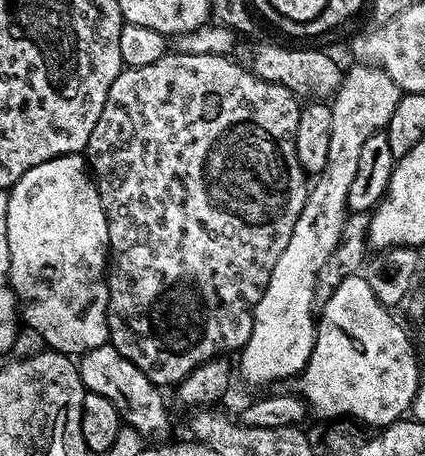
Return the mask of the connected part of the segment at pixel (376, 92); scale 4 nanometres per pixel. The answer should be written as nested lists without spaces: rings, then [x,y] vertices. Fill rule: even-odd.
[[[355,64],[350,71],[344,73],[343,83],[335,91],[329,105],[333,112],[333,125],[329,140],[329,160],[325,160],[325,168],[320,174],[314,175],[310,183],[305,208],[301,208],[301,216],[297,216],[297,224],[293,224],[293,236],[289,236],[289,244],[285,244],[285,252],[277,264],[273,264],[273,272],[269,276],[269,284],[261,296],[261,300],[255,306],[255,319],[253,320],[253,332],[249,340],[244,344],[238,355],[237,374],[247,382],[255,386],[266,387],[275,381],[283,381],[287,377],[302,375],[307,366],[309,356],[313,352],[315,343],[316,319],[313,311],[316,309],[315,285],[319,279],[321,268],[325,268],[325,260],[337,248],[341,240],[341,228],[348,216],[347,197],[349,188],[353,185],[353,179],[357,177],[357,164],[361,164],[361,148],[365,148],[365,140],[369,136],[386,131],[389,124],[389,116],[393,116],[393,108],[397,108],[401,97],[401,91],[396,82],[387,73],[374,64]]]

